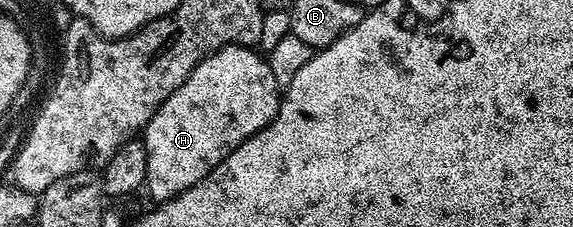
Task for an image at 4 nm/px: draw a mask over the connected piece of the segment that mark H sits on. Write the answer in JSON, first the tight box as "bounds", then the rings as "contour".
{"bounds":[141,45,281,201],"contour":[[[232,45],[207,55],[197,65],[197,69],[193,69],[191,77],[160,105],[142,132],[141,138],[149,153],[145,191],[148,191],[155,201],[162,201],[177,197],[193,185],[202,183],[203,178],[214,167],[221,165],[225,157],[229,157],[229,153],[237,149],[237,145],[241,145],[249,137],[253,137],[253,133],[262,131],[271,124],[279,114],[280,102],[281,91],[274,80],[273,70],[258,50]]]}

